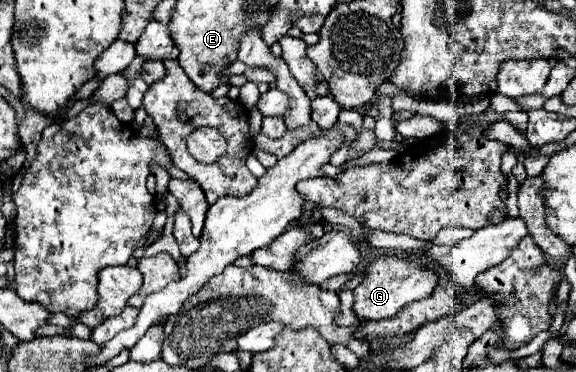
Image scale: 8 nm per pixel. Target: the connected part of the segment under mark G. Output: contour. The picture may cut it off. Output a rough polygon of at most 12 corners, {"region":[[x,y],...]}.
{"region":[[384,256],[354,290],[358,320],[396,316],[428,298],[430,266]]}

